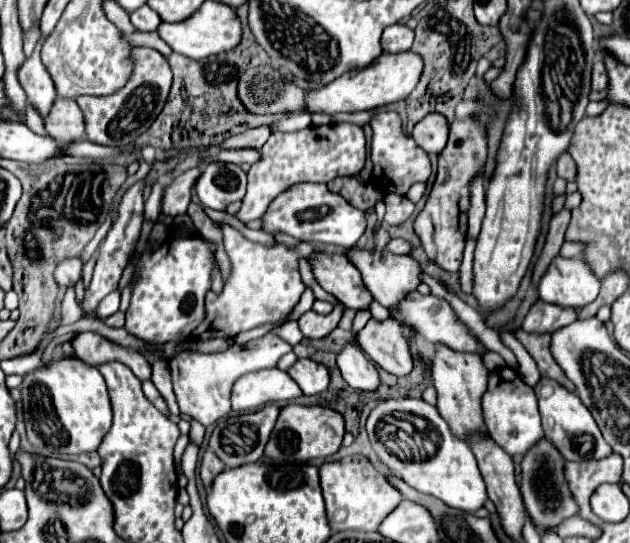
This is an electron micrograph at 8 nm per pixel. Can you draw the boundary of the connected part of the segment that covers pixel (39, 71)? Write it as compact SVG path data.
M41 36L35 47L35 51L33 51L33 55L27 57L23 61L23 65L19 67L19 85L27 93L27 103L41 117L47 117L47 113L51 111L51 105L55 101L53 79L47 73L45 65L41 65L40 52L46 39L46 36Z

